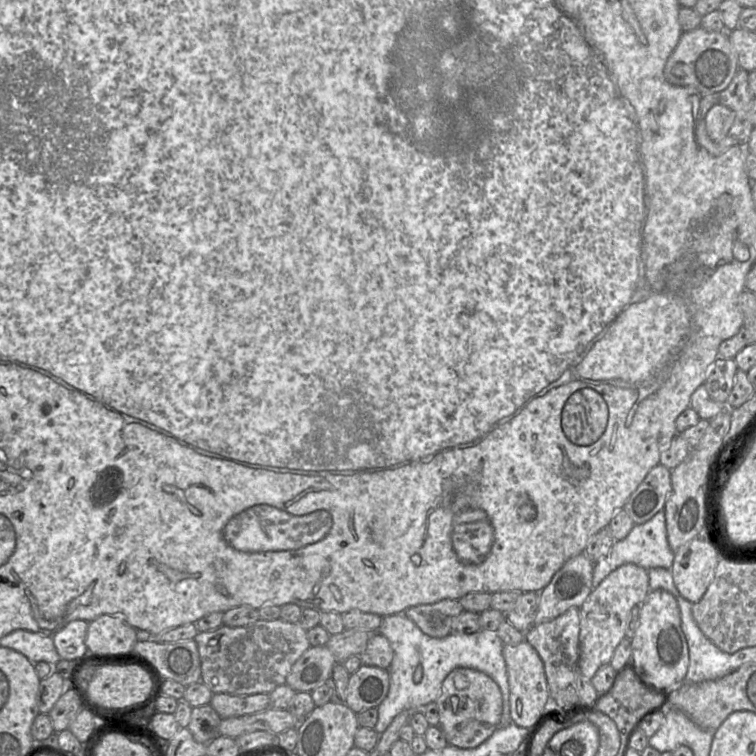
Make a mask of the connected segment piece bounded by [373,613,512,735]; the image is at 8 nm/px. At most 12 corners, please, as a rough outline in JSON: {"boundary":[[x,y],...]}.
{"boundary":[[403,613],[377,631],[394,655],[373,728],[436,702],[463,667],[498,685],[510,718],[504,643],[496,631],[424,634]]}

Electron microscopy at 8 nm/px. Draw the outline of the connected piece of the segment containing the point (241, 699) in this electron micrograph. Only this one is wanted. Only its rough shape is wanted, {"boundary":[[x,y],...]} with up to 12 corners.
{"boundary":[[213,694],[212,708],[221,719],[262,712],[269,694]]}

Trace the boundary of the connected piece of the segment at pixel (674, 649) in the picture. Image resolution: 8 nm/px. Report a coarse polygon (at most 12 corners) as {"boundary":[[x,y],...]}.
{"boundary":[[650,590],[631,661],[662,692],[682,685],[689,651],[675,597]]}

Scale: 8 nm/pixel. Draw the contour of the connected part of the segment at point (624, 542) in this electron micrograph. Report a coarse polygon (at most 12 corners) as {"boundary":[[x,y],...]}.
{"boundary":[[662,509],[594,562],[592,588],[623,564],[670,569]]}

